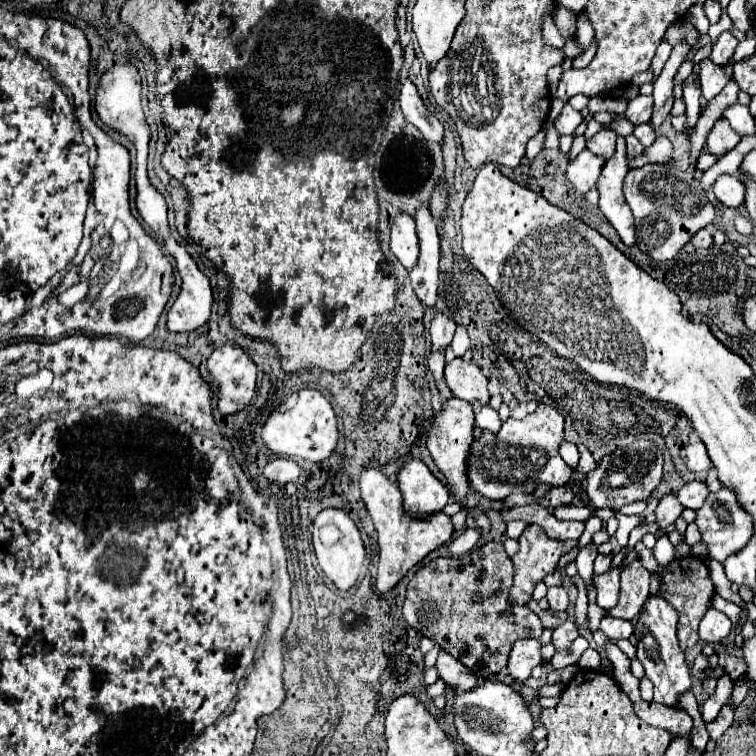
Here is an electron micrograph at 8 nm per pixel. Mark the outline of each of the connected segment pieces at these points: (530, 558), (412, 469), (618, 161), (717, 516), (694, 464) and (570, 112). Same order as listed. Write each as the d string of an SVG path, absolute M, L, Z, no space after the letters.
M531 524L525 528L525 532L519 536L519 544L521 550L517 556L513 556L513 568L515 568L515 580L513 580L513 588L509 590L509 604L527 604L531 600L531 592L535 588L535 584L539 580L543 580L547 574L555 572L557 562L563 554L567 554L577 542L575 540L551 540L545 530L537 524Z
M421 460L405 462L397 474L397 484L409 516L427 518L429 514L441 512L449 502L445 484Z
M617 136L617 152L611 160L605 162L603 172L597 180L599 190L599 210L611 222L611 226L621 236L623 244L635 244L635 224L629 204L625 202L621 184L627 174L627 160L625 160L625 138Z
M721 488L719 492L711 492L705 500L705 504L697 510L695 524L703 536L703 542L707 544L707 552L711 560L725 562L729 556L737 554L741 548L747 546L749 538L753 536L753 522L751 516L739 506L735 494L729 488Z
M701 440L689 442L685 452L687 452L687 468L691 472L707 472L711 468L711 460L709 460L705 444Z
M565 104L563 110L561 110L561 114L559 114L557 120L555 120L555 128L557 128L559 134L573 134L573 130L575 130L581 122L583 122L581 112L573 110L571 104Z

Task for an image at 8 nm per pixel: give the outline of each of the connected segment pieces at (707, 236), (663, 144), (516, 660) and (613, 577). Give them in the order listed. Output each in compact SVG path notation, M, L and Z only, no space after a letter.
M701 228L697 234L693 234L693 238L689 240L695 248L709 248L711 242L713 242L713 236L711 236L711 230L709 228Z
M657 136L657 140L643 150L641 156L637 156L629 168L639 168L645 164L669 164L671 162L671 154L673 154L673 144L667 136Z
M533 638L515 642L509 662L507 662L507 670L513 680L525 682L531 676L531 670L541 662L539 648L541 648L541 642L533 640Z
M613 566L605 574L593 576L593 582L595 582L595 588L597 588L597 604L603 610L609 610L611 606L617 604L617 598L619 598L619 574L621 574L621 568Z

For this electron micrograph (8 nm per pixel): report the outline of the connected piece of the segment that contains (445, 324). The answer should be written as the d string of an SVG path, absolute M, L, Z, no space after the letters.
M437 312L433 322L431 322L431 328L429 328L429 336L431 336L431 346L433 350L437 348L445 348L451 344L451 338L453 338L453 332L455 332L455 322L449 314L445 312Z

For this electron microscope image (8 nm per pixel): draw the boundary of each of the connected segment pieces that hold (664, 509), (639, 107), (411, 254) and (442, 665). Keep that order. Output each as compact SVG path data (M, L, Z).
M667 494L659 500L659 504L655 508L655 522L665 532L671 524L675 524L675 520L679 518L681 512L683 512L683 506L679 504L679 500L673 494Z
M639 94L637 98L629 100L627 110L625 110L625 118L635 126L645 124L651 118L651 108L653 108L653 98Z
M399 212L395 216L393 228L391 228L391 250L407 270L411 270L411 266L417 262L419 244L415 234L415 220L407 212Z
M445 650L439 652L439 658L437 658L435 668L439 672L439 678L445 680L449 686L453 686L457 690L471 690L471 688L477 686L475 674L467 666L463 666L461 662L457 662Z

